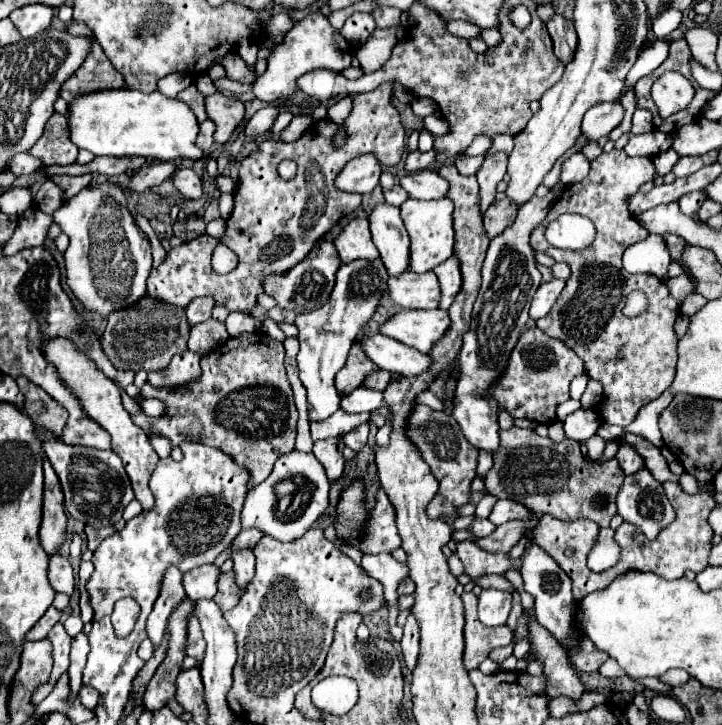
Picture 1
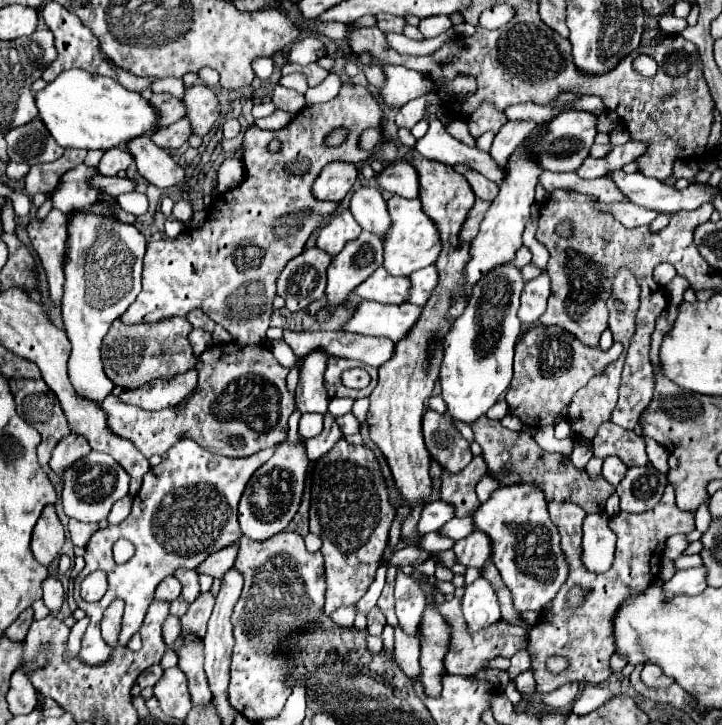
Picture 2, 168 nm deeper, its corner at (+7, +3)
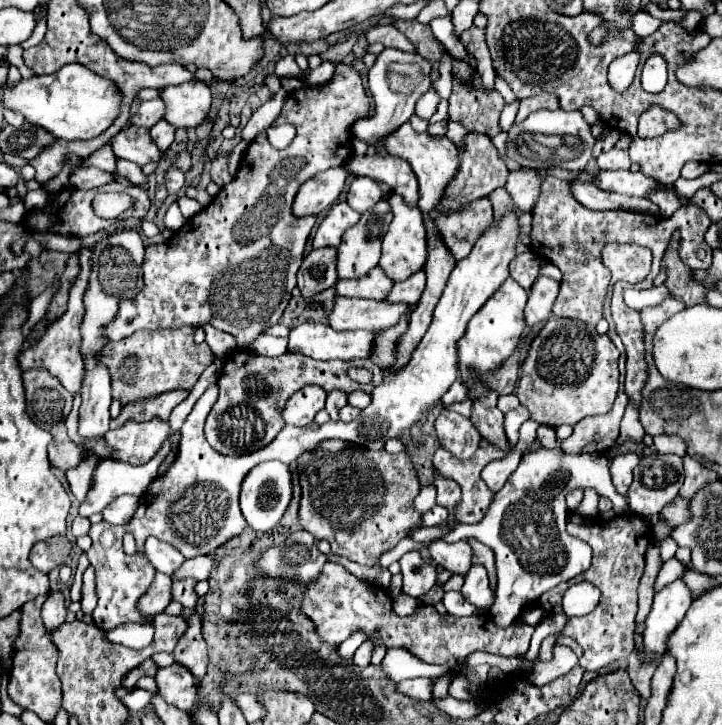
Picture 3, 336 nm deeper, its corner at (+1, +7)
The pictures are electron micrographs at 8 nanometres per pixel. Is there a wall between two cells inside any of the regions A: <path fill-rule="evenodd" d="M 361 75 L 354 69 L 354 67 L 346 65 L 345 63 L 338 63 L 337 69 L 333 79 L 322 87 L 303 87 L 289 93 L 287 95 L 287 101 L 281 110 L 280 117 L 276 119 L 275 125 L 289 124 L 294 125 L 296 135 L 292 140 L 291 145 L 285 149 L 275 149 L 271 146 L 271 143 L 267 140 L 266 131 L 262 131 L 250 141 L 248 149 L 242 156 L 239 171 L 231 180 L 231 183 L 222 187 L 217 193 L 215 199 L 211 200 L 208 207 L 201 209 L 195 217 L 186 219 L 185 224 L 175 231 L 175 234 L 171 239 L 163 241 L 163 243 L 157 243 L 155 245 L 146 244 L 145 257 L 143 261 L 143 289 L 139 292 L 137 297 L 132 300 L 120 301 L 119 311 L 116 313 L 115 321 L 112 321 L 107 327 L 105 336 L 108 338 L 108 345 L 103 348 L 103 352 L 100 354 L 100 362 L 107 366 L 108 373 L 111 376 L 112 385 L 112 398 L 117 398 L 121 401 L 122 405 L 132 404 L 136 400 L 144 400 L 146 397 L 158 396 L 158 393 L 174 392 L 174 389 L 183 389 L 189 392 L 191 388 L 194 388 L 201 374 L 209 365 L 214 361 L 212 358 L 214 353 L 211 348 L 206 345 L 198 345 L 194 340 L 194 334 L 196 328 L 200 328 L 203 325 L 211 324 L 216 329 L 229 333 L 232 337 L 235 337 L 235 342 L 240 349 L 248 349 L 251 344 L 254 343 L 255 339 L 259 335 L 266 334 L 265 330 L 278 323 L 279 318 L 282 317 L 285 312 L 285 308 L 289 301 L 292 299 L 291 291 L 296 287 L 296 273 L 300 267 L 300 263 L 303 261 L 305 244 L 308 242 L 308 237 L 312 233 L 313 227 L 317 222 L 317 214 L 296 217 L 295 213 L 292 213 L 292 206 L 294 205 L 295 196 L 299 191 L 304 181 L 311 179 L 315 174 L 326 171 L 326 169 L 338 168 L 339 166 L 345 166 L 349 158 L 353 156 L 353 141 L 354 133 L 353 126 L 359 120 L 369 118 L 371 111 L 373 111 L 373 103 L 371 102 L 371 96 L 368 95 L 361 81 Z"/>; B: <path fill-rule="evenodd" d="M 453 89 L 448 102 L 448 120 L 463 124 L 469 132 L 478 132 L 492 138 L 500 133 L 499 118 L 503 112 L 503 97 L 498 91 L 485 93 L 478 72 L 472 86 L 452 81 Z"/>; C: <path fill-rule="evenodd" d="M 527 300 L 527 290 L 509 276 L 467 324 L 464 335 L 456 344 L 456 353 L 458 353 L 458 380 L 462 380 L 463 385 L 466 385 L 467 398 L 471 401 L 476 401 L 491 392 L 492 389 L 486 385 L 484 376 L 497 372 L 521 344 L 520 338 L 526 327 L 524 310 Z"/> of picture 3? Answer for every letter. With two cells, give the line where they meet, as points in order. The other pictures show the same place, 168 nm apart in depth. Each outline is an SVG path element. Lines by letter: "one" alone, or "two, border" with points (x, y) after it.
A: two, border (195, 328), (185, 324), (178, 327), (142, 329), (121, 340), (108, 342)
B: one
C: one

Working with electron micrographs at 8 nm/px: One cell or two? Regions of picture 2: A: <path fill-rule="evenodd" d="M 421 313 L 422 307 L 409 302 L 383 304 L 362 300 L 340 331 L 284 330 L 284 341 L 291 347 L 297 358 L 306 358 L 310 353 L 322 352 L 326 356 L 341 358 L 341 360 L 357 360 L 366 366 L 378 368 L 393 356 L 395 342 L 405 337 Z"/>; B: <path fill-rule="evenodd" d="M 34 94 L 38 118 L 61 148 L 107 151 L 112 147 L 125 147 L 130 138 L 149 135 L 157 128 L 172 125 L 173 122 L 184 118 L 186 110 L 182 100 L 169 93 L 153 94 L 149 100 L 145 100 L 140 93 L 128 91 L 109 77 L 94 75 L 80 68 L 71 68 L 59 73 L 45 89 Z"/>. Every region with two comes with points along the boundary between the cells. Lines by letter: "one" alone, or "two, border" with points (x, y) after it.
A: two, border (341, 330), (361, 335), (383, 336), (394, 342)
B: two, border (148, 100), (155, 109), (158, 127)

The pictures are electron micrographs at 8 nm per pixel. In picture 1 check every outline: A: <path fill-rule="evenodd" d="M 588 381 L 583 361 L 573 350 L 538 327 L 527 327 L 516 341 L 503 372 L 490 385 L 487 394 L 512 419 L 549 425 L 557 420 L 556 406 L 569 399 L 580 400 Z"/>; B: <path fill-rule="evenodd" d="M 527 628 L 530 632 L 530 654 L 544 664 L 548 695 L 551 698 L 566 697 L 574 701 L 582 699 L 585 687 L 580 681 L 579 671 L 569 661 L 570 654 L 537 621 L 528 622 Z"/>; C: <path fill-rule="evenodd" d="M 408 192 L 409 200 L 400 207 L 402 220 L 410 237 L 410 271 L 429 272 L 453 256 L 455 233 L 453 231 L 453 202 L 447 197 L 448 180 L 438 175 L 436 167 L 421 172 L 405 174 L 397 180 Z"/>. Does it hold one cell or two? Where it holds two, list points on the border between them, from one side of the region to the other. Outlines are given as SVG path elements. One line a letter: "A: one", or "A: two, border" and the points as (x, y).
A: two, border (584, 374), (578, 374), (570, 381), (568, 387), (570, 398)
B: one
C: two, border (446, 197), (428, 199), (410, 199)

